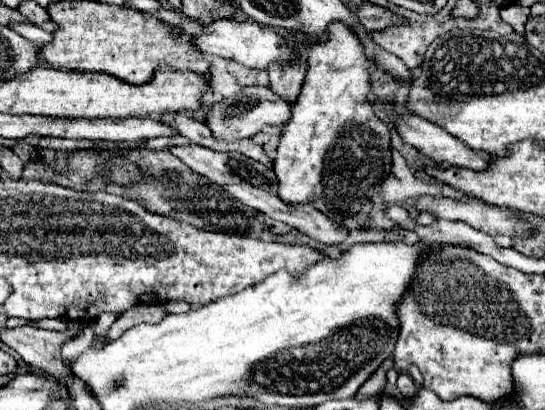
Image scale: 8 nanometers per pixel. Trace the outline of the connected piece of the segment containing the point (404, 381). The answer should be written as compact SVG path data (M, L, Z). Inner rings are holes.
M400 372L398 374L398 384L396 386L398 386L400 394L416 394L416 390L418 390L418 386L412 382L408 372Z

